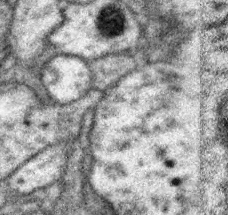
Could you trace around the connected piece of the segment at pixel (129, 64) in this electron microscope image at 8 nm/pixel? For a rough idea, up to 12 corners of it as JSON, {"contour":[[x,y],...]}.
{"contour":[[132,53],[89,62],[92,87],[105,90],[138,68]]}

